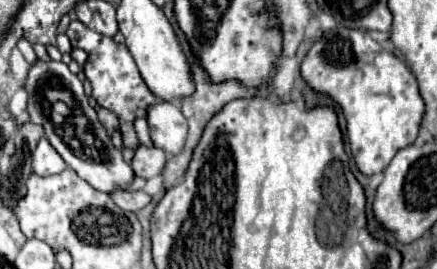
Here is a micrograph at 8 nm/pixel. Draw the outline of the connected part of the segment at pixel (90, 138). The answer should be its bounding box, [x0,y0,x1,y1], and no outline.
[25,59,135,195]

